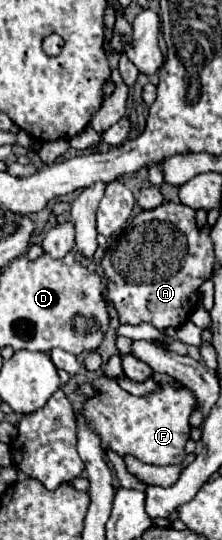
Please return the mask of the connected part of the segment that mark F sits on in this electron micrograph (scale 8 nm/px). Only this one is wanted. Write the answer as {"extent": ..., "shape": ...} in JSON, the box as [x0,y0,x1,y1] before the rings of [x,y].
{"extent":[84,378,196,464],"shape":[[[112,378],[94,380],[96,396],[84,402],[84,412],[102,438],[102,446],[120,456],[132,454],[146,464],[180,464],[186,456],[184,446],[190,440],[190,414],[196,408],[196,396],[186,386],[160,382],[158,390],[146,396],[132,396]]]}

